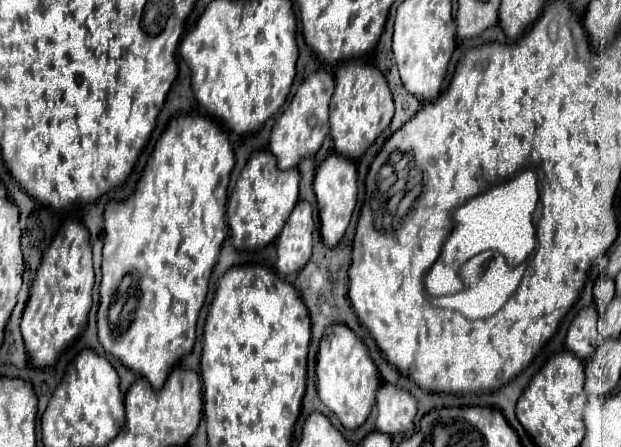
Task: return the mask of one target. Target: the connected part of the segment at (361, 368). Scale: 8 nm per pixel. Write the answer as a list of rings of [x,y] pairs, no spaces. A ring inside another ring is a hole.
[[[330,324],[324,330],[318,350],[316,376],[318,376],[320,400],[338,416],[342,426],[348,430],[362,426],[372,410],[374,396],[380,386],[380,376],[376,364],[370,358],[368,348],[346,324]]]

